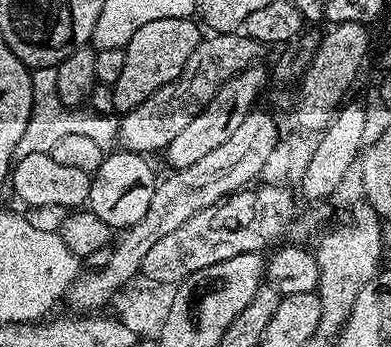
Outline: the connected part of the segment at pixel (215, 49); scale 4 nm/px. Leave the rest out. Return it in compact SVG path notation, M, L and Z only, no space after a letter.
M241 32L207 36L198 44L196 51L192 51L188 63L184 63L184 71L180 71L180 75L172 79L172 83L164 83L164 87L148 95L148 99L144 99L140 107L121 114L117 144L127 153L151 155L157 149L158 152L165 151L168 143L176 139L176 134L188 127L188 123L192 123L192 119L196 119L196 115L200 115L204 107L208 107L216 91L220 91L220 87L224 87L228 79L259 60L258 52L258 42Z

